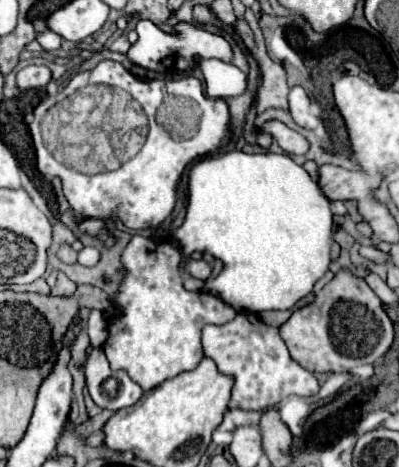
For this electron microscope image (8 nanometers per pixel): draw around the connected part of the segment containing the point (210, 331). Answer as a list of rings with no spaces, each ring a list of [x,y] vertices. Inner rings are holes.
[[[239,312],[231,322],[223,326],[205,326],[203,350],[205,356],[215,360],[223,374],[235,376],[231,400],[237,402],[243,410],[265,410],[273,408],[291,394],[315,396],[319,392],[319,382],[315,376],[293,362],[285,342],[281,342],[279,330],[261,322],[259,314]]]

